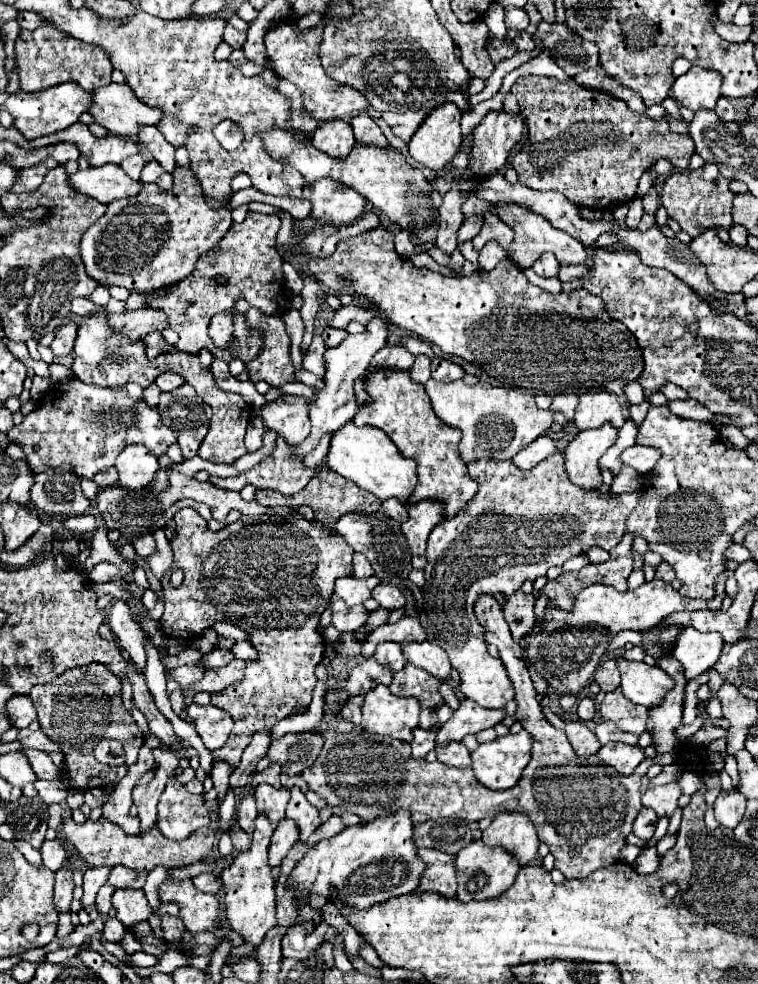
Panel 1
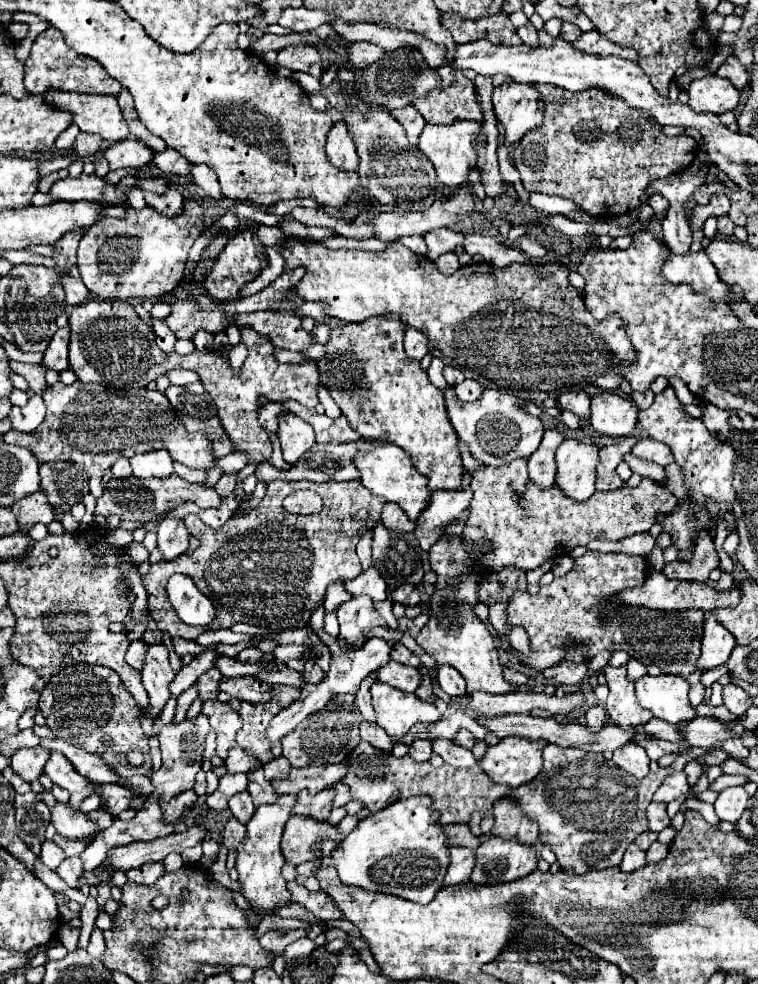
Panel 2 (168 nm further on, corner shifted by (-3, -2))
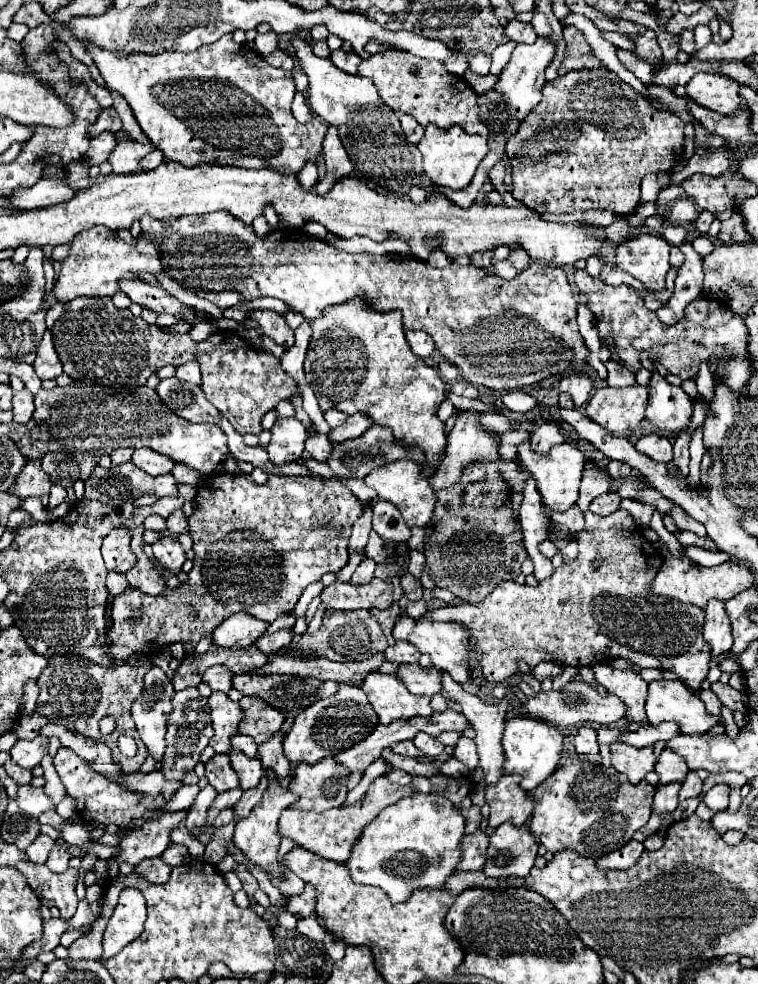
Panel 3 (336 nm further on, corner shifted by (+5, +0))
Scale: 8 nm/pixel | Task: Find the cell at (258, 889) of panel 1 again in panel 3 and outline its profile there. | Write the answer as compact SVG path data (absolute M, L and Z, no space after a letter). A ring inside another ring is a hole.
M273 770L267 772L267 780L269 780L269 788L265 790L261 802L255 804L255 808L251 810L249 818L245 820L239 820L235 824L235 834L233 834L233 842L237 844L237 848L241 848L241 852L255 864L259 866L265 874L273 876L273 878L281 878L283 876L283 870L279 866L279 860L277 860L277 852L279 852L279 842L281 842L281 836L279 836L279 830L277 830L277 820L279 820L279 814L289 808L295 800L297 800L297 794L291 792L289 788L283 788L277 774Z

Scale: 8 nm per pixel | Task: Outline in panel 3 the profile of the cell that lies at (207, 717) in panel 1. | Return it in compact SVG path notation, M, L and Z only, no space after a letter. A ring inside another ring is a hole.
M213 692L209 698L209 708L213 718L213 728L215 728L211 746L215 748L217 754L227 754L231 748L231 736L233 732L237 732L243 710L239 702L229 700L225 692Z

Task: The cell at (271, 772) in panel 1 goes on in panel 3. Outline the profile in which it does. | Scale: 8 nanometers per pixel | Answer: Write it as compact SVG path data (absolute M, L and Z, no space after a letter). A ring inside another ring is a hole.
M275 732L275 736L271 736L267 742L259 746L259 760L263 768L273 768L273 772L277 772L279 778L289 776L293 770L293 764L283 754L283 736L283 732Z

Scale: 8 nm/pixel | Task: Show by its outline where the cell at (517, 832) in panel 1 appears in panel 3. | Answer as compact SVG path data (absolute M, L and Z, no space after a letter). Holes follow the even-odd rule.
M505 774L497 786L487 790L487 804L491 808L489 826L497 828L503 822L513 822L515 826L523 826L533 812L533 796L519 788L517 774Z

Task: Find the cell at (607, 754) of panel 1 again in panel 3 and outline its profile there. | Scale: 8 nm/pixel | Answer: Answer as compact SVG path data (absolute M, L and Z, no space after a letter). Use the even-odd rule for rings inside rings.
M615 740L609 748L611 748L611 766L617 772L623 772L631 784L643 782L647 772L655 770L657 756L653 754L653 746L637 748L623 740Z

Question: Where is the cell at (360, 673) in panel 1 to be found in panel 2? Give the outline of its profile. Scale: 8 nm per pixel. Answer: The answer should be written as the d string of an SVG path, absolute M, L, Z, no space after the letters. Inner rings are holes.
M389 662L381 668L377 668L377 682L385 682L391 684L393 688L399 688L403 692L415 692L415 688L421 682L421 674L417 672L417 668L411 666L401 666L399 662Z

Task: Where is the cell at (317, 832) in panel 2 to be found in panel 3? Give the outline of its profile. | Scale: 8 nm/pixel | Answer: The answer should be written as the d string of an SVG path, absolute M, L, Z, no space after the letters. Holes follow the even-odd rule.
M381 776L381 778L371 782L371 786L365 792L365 796L359 802L355 802L353 806L333 808L333 810L321 812L321 814L301 812L301 810L295 810L295 808L283 810L281 818L279 818L279 832L281 832L281 836L293 838L299 846L303 846L305 850L309 850L309 852L313 852L317 856L323 856L323 858L335 860L335 862L347 862L349 854L351 854L351 848L355 846L355 842L363 834L363 828L369 824L369 820L375 820L377 814L385 806L395 804L401 798L411 796L415 792L417 790L413 786L399 786L399 784L393 784L393 782L389 782L387 778Z

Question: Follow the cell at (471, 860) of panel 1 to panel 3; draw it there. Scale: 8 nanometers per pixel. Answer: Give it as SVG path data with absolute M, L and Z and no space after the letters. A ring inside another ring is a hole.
M503 822L493 834L491 834L491 844L489 844L489 852L487 852L487 862L483 872L487 876L527 876L529 870L535 864L537 858L537 840L535 836L529 832L529 826L513 826L511 822Z

